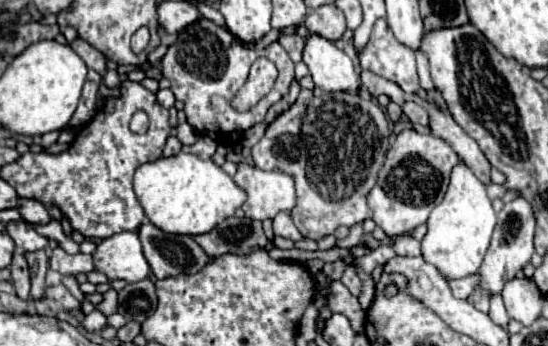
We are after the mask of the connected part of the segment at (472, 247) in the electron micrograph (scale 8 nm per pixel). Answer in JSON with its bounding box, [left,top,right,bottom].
[422,163,496,279]

